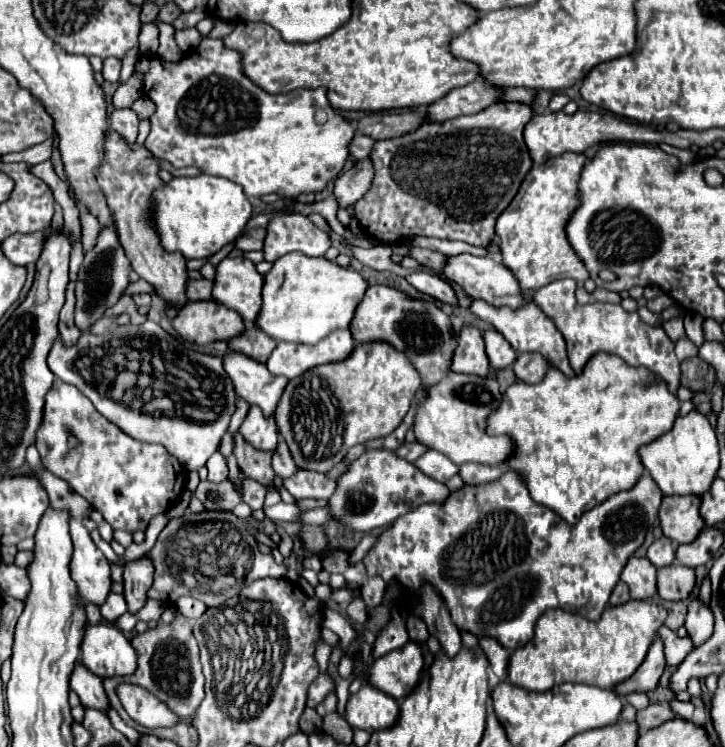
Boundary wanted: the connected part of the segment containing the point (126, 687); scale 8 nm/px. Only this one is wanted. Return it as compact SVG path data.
M120 684L116 688L116 694L126 712L146 728L170 727L178 722L174 710L168 710L164 702L160 702L156 696L148 694L148 690L136 684Z

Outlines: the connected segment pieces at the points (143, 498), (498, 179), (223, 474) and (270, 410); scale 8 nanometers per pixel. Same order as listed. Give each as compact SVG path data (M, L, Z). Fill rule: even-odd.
M56 380L48 392L44 418L36 432L36 448L44 468L66 480L114 530L146 532L148 522L164 514L184 490L186 472L180 462L176 470L176 458L164 446L130 438L96 412L84 394L60 380ZM66 428L74 432L80 446L70 448Z
M498 102L498 104L492 104L492 106L484 108L478 114L472 114L472 116L460 116L460 118L452 118L452 120L444 120L444 122L424 122L418 130L414 130L414 132L406 134L406 136L392 138L392 140L378 140L374 144L372 154L370 154L370 158L374 162L376 176L372 180L370 190L352 206L354 208L354 214L356 214L358 222L360 222L362 232L368 234L378 244L386 244L386 246L404 244L406 238L410 238L410 236L434 236L434 238L444 238L444 240L462 240L462 242L468 242L472 246L488 248L490 242L496 238L494 224L496 224L498 216L508 208L508 204L512 202L512 198L518 194L518 188L520 188L524 176L532 168L532 158L528 154L528 148L526 148L524 136L522 136L524 126L530 122L530 118L532 118L532 108L528 104L520 104L520 102Z
M216 452L208 460L206 468L208 468L208 480L210 482L222 482L224 478L228 478L228 464L226 464L226 458L220 452Z
M238 352L224 354L224 370L232 378L234 390L242 400L260 406L266 418L274 416L280 394L288 382L284 376L270 374L264 364Z

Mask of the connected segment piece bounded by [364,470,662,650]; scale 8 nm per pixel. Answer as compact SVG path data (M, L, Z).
M506 470L502 474L502 478L496 480L496 482L482 484L482 486L464 486L464 488L452 492L444 504L424 504L424 506L420 506L420 508L416 508L416 510L400 516L386 532L380 534L376 546L364 556L364 564L366 564L368 576L380 574L386 582L390 582L392 578L396 578L406 588L406 592L414 592L422 584L422 580L430 582L440 592L440 596L446 600L446 606L448 606L448 610L452 614L452 620L454 620L454 624L460 630L470 630L476 636L484 636L484 634L486 636L494 636L504 648L516 650L518 646L526 644L534 636L534 624L536 624L536 620L546 610L550 610L550 608L562 608L566 612L580 614L580 616L584 616L588 620L598 620L600 618L602 610L606 608L606 602L608 602L608 596L612 592L612 586L616 586L616 582L620 580L622 568L626 566L628 558L642 546L648 528L656 522L658 508L660 508L660 500L662 500L660 488L656 486L656 482L652 482L652 478L648 478L648 474L644 474L634 484L634 488L624 490L624 492L618 492L618 494L612 494L612 498L604 500L600 506L594 506L590 512L584 512L580 516L580 522L568 524L568 522L564 522L564 518L560 518L548 506L540 506L538 502L532 502L532 496L528 494L528 488L524 486L524 478L520 478L520 474L516 474L514 470Z

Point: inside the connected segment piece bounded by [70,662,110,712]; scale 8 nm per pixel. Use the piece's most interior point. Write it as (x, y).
(88, 686)

